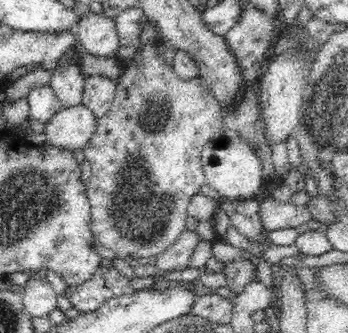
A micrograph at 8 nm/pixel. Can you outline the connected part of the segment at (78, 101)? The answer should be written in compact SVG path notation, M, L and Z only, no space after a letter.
M65 56L51 71L48 85L61 101L62 108L71 108L82 104L85 81L80 62Z

